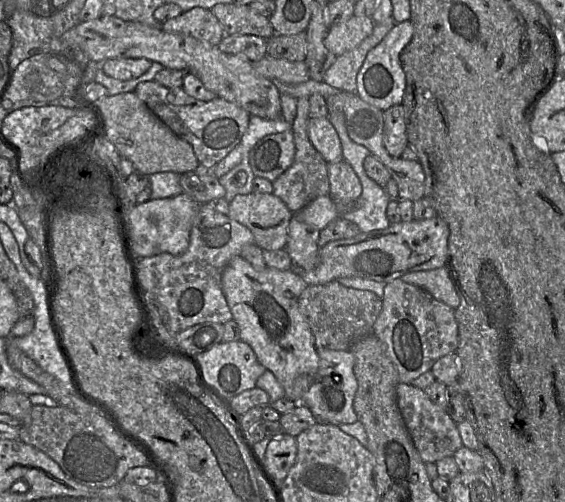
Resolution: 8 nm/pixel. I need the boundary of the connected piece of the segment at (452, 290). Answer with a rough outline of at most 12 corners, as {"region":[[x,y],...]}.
{"region":[[446,266],[404,275],[453,309],[460,298]]}

